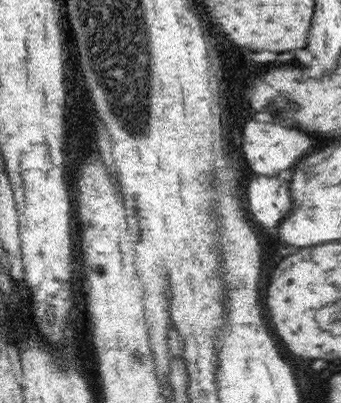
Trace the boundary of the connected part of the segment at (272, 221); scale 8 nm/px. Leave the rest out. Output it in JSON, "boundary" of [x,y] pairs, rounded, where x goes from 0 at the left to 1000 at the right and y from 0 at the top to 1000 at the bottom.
{"boundary":[[[757,434],[733,442],[721,459],[721,486],[742,548],[780,568],[821,568],[839,538],[850,543],[868,519],[850,454],[815,437]]]}

